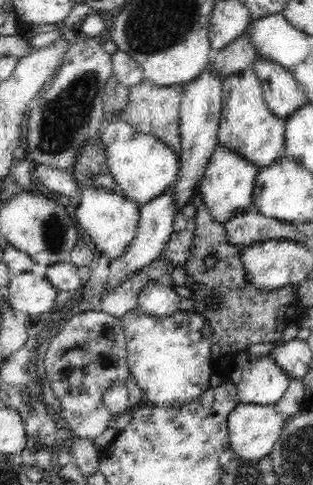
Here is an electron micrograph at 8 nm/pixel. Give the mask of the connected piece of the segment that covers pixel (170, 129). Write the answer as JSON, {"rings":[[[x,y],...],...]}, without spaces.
{"rings":[[[141,81],[129,91],[128,103],[124,108],[126,119],[135,130],[146,135],[153,135],[168,144],[169,149],[179,157],[182,154],[180,133],[180,100],[184,91],[183,84],[160,87],[149,81]]]}

